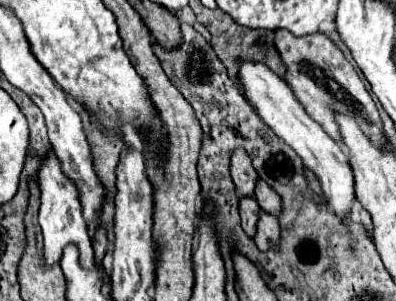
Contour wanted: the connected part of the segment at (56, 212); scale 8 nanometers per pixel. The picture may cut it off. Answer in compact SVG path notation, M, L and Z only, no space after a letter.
M53 149L47 151L47 157L43 159L43 163L37 171L37 179L39 179L39 189L41 189L39 225L41 225L41 231L43 231L43 239L45 239L45 261L47 261L47 265L57 263L61 259L63 247L69 245L69 243L75 243L81 251L81 263L85 267L95 267L93 265L91 237L87 233L87 223L83 219L83 207L79 203L77 185L71 179L67 179L67 175L63 175L61 163L59 163L57 155L53 153Z

